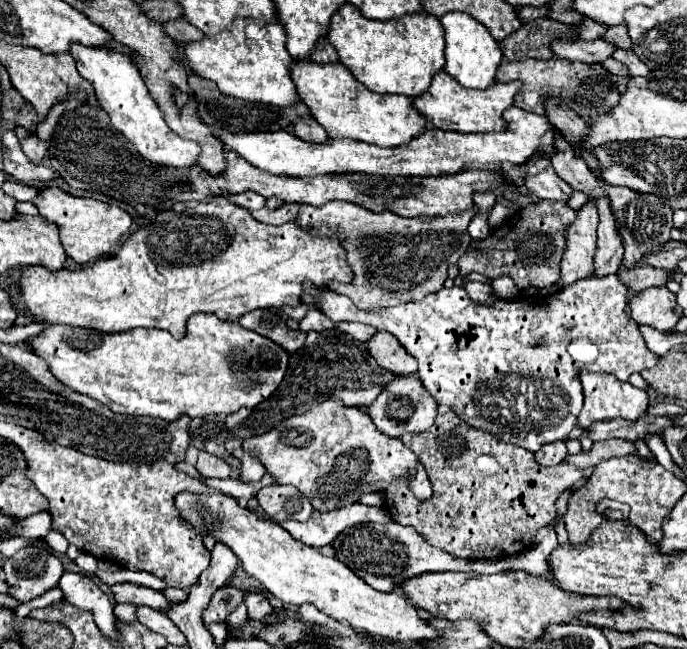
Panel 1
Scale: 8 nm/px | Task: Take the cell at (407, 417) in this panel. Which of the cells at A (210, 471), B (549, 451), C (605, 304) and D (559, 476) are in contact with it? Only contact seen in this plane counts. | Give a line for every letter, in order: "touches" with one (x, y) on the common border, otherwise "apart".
A: apart
B: apart
C: touches (427, 389)
D: touches (427, 429)

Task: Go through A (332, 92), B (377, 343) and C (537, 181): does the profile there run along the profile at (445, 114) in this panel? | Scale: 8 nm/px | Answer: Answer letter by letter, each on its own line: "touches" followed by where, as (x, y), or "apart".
A: touches (421, 113)
B: apart
C: apart

